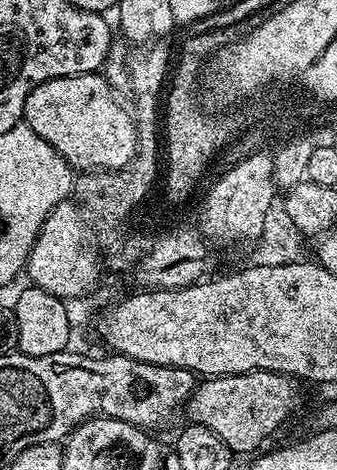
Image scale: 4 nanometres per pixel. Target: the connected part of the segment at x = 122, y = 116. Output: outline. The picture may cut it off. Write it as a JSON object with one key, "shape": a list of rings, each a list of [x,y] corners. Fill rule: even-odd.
{"shape":[[[102,74],[57,77],[37,85],[25,101],[22,122],[45,137],[72,169],[79,173],[121,171],[139,149],[132,112],[118,103],[116,92]]]}

